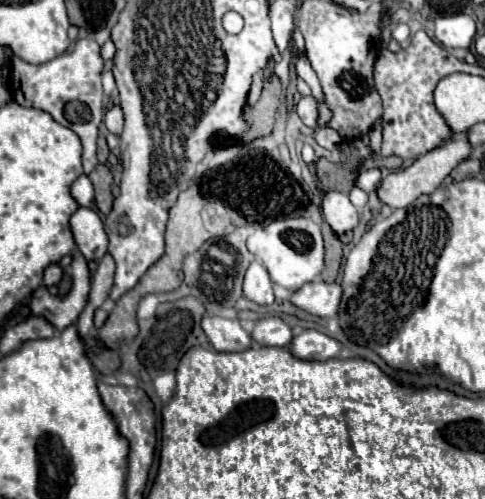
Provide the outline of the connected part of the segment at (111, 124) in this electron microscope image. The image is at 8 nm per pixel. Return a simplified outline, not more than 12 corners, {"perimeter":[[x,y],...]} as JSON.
{"perimeter":[[111,107],[105,115],[105,125],[113,135],[121,135],[121,107]]}

